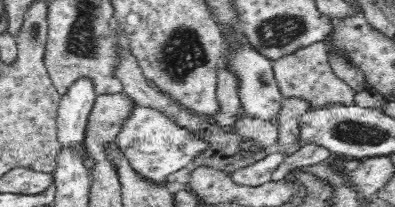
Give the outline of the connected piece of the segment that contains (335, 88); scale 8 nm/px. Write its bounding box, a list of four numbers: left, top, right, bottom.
[272,41,357,109]

